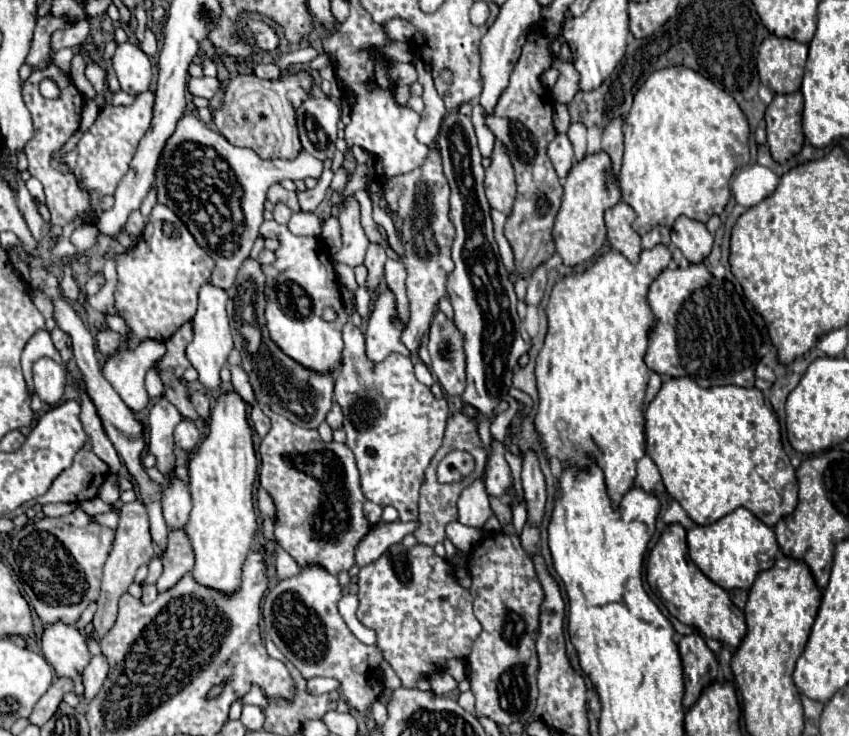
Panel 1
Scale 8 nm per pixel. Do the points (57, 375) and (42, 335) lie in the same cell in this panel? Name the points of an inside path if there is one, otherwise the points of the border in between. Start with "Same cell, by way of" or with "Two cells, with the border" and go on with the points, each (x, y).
Two cells, with the border (35, 392), (32, 379), (32, 367), (33, 364), (39, 358), (51, 358), (51, 360), (54, 360), (55, 362), (57, 362), (57, 364), (63, 365)

